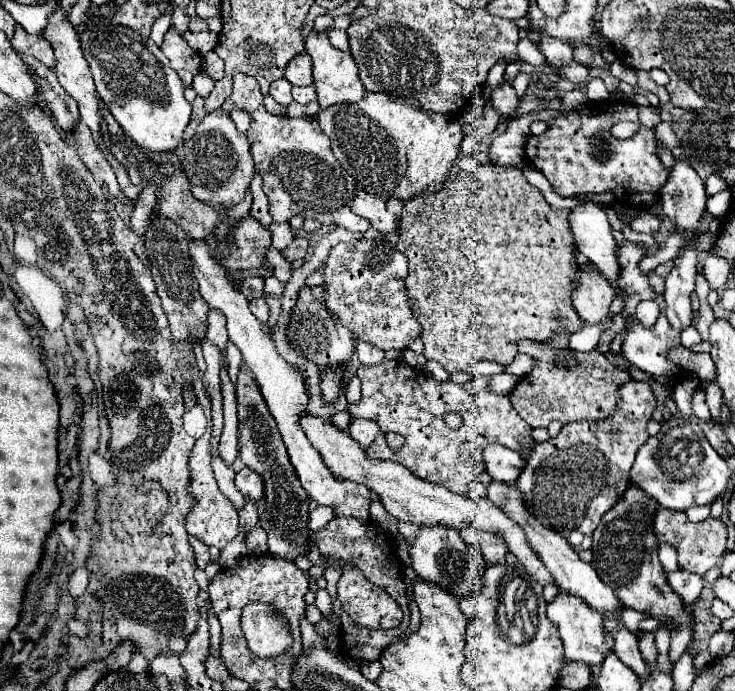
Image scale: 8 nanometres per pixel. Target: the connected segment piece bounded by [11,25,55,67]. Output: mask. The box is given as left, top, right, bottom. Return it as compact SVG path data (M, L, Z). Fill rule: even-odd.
M15 25L15 35L13 35L11 43L13 43L13 49L19 51L19 53L33 55L35 59L39 59L47 67L53 67L55 65L53 49L45 41L43 35L29 35L21 25Z

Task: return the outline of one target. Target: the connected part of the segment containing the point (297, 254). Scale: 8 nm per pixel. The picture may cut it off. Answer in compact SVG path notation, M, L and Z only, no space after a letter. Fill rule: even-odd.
M297 235L297 237L291 241L291 245L283 251L283 257L285 257L287 261L305 259L305 257L307 257L307 239L301 237L301 235Z

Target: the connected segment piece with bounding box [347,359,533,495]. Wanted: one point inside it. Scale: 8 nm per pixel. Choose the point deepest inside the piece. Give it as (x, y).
(403, 400)

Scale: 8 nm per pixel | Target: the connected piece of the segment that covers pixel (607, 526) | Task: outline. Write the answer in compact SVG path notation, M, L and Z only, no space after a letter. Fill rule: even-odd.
M633 485L627 487L625 497L609 509L593 535L593 561L597 575L617 593L625 607L655 617L669 629L695 625L695 611L691 605L683 605L681 597L669 587L663 565L657 557L657 537L653 533L653 519L659 505Z

